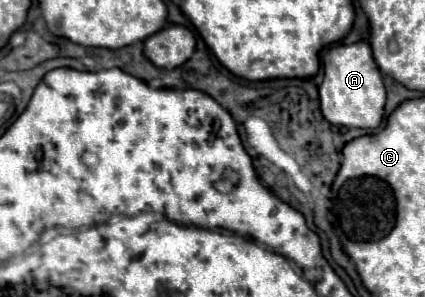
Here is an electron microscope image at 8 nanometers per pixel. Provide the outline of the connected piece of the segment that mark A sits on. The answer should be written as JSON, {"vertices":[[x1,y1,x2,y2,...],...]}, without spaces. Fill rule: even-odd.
{"vertices":[[358,41,352,45,334,45,324,53,324,81,320,85,320,109,324,117,338,127,374,129,382,123,386,89,376,69,370,43]]}

